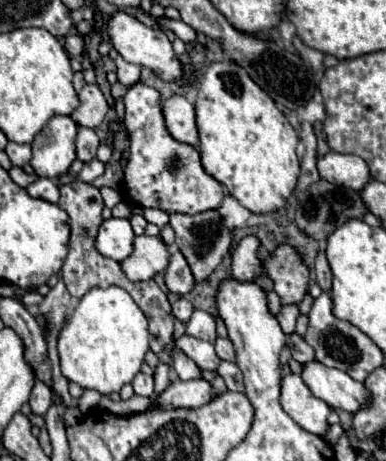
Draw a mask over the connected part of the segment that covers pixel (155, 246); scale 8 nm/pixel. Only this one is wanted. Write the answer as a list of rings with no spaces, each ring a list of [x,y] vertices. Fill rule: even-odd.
[[[149,235],[135,237],[133,253],[121,261],[121,269],[131,281],[149,281],[155,273],[161,273],[169,263],[167,245]]]

